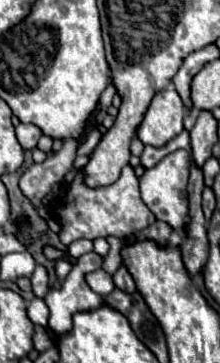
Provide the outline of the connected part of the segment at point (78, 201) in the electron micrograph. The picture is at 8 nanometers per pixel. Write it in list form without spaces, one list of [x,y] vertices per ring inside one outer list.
[[[131,165],[123,167],[121,177],[113,185],[101,187],[101,189],[85,187],[81,181],[81,171],[79,171],[79,175],[75,177],[75,181],[71,185],[71,191],[67,191],[67,195],[63,197],[63,203],[53,211],[53,215],[63,227],[63,231],[59,233],[59,239],[63,245],[69,245],[71,241],[81,239],[81,237],[85,237],[85,239],[97,239],[97,237],[107,237],[107,235],[123,237],[123,235],[129,235],[131,231],[141,231],[141,229],[143,231],[137,233],[139,237],[149,237],[149,239],[155,239],[165,245],[165,243],[169,243],[169,237],[173,233],[173,229],[167,223],[163,223],[163,221],[155,223],[155,215],[147,209],[147,205],[143,203],[143,199],[139,195],[139,179],[135,177],[135,171]]]

